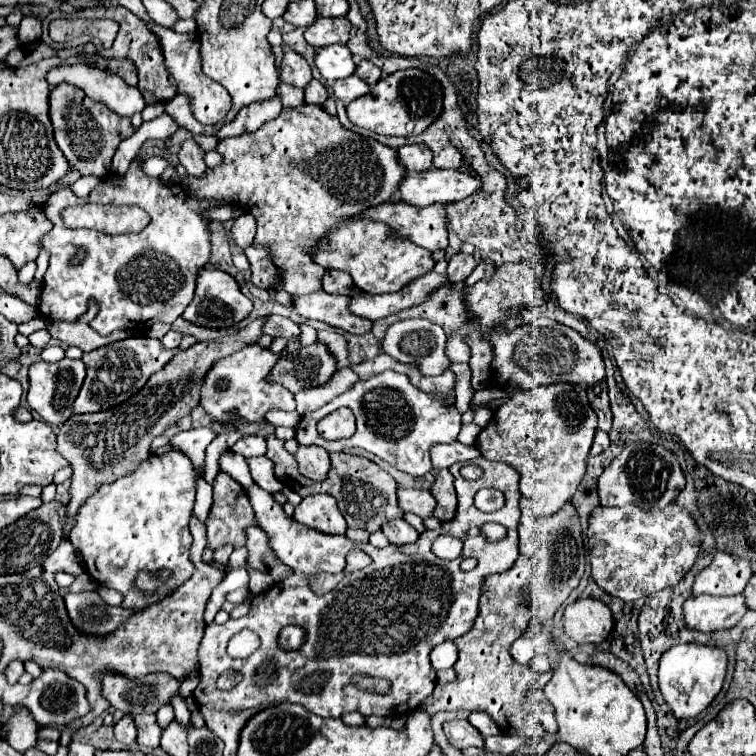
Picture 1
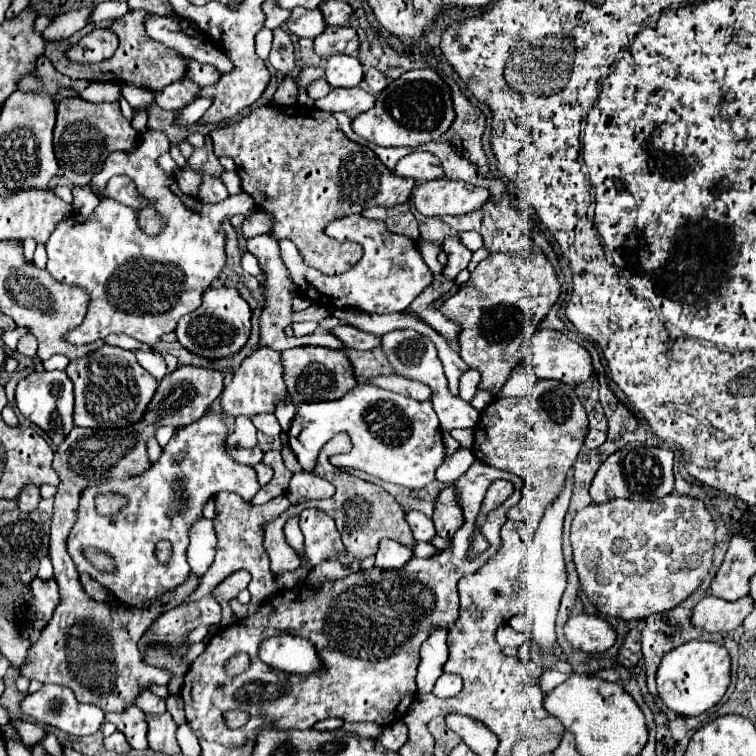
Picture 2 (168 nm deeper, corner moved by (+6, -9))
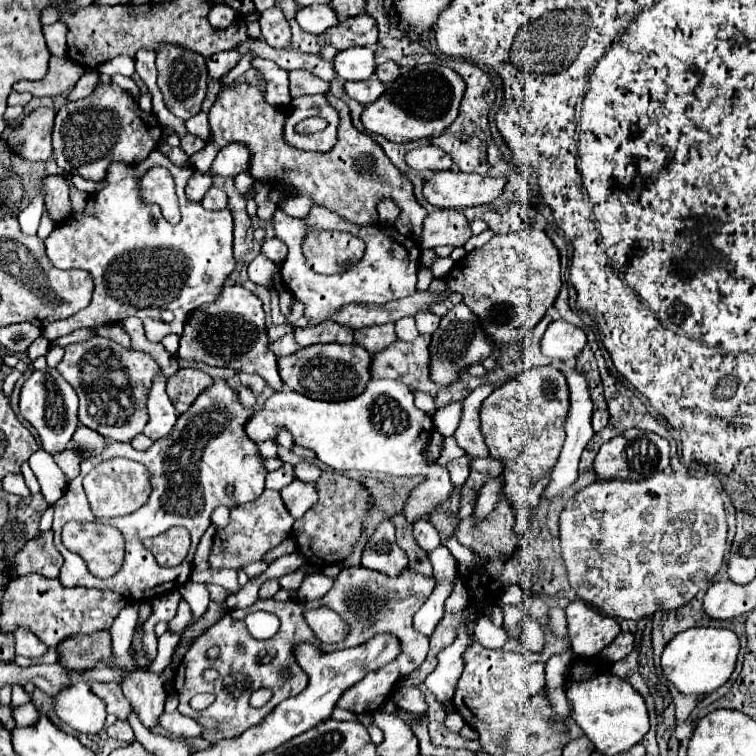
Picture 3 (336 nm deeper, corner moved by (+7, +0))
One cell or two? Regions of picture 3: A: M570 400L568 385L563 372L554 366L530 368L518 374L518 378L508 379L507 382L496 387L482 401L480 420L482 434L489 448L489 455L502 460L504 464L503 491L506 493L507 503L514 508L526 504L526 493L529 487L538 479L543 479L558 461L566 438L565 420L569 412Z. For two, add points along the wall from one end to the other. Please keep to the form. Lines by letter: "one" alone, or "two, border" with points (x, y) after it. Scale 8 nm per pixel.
A: one

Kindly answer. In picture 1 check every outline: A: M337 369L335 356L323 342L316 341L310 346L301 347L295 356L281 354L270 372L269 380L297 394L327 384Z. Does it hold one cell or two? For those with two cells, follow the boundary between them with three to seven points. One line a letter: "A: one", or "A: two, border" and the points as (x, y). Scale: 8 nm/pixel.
A: one

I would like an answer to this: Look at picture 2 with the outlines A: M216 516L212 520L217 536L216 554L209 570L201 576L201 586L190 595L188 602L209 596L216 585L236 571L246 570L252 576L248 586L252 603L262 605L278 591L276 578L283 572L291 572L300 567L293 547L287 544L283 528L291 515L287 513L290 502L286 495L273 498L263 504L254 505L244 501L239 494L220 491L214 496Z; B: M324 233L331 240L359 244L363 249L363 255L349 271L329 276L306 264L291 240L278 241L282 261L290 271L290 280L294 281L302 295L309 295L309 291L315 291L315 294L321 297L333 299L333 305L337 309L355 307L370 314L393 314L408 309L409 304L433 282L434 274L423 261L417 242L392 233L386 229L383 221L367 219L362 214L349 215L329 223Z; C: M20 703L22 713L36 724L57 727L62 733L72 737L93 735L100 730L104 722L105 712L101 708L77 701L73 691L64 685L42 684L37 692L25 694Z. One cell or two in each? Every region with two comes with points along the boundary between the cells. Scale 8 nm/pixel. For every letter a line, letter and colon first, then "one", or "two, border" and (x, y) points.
A: two, border (285, 511), (272, 518), (263, 527), (262, 545), (269, 560), (269, 572), (275, 578)
B: one
C: one

